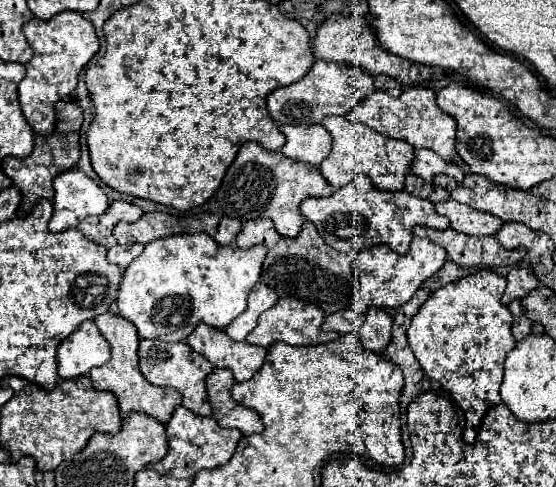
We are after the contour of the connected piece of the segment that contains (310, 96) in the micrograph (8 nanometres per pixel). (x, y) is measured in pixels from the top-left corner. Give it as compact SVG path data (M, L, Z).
M319 59L313 63L311 71L303 79L269 93L267 109L277 123L311 125L321 123L321 119L327 115L347 115L371 91L375 91L375 81L363 69L355 65L339 65Z

